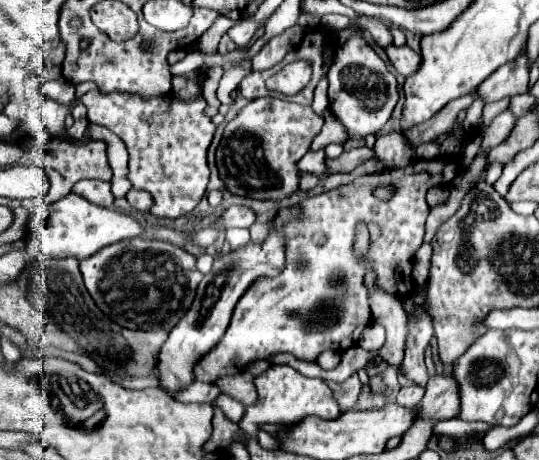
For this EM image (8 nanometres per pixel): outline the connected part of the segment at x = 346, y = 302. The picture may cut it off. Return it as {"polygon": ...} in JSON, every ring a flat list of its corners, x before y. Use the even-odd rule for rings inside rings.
{"polygon":[[442,156,438,158,438,168,432,160,426,164,422,174,414,172,414,166,406,166,384,170,382,174,358,176,346,186,318,196,308,196,296,206,280,210,272,220,256,222,250,228,252,242,264,242,272,228,284,234,286,268,276,278,260,278,260,282,248,288,248,294,244,294,236,304,224,338,196,366,196,380,214,382,224,374,236,374,236,368,240,370,252,360,270,358,278,352,290,352,296,358,314,360,328,348,342,352,356,346,360,334,372,320,368,292,362,284,364,266,358,264,352,254,356,222,374,220,382,228,380,238,370,244,370,258,378,272,378,284,390,294,396,294,396,260,392,250,386,250,386,246,398,246,398,298,406,298,412,292,412,258,424,236,424,222,428,216,426,190,430,188,430,180,434,176,438,178,438,184,448,184,456,174,458,166,450,158],[378,186,392,186,394,194,388,200,380,200,374,196,374,188],[296,256,304,256,308,260,308,272,294,272],[332,272,344,274,344,282,336,292,330,284],[336,308,342,312,336,312]]}

